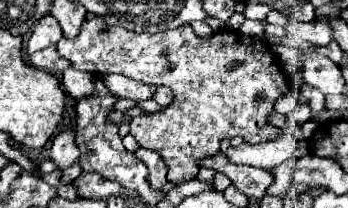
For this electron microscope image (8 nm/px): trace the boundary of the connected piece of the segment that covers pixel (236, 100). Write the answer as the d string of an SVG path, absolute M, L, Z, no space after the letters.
M95 16L83 22L77 38L73 40L61 38L57 50L77 70L93 74L119 72L125 74L127 78L147 84L163 84L173 90L175 96L169 108L163 108L161 112L145 112L143 116L131 118L131 134L141 146L159 152L159 156L165 160L169 168L167 180L173 184L193 180L199 172L199 168L195 168L197 162L205 156L215 156L221 146L221 140L231 140L235 136L241 136L247 144L259 144L275 140L281 134L277 126L269 124L269 116L273 114L275 100L291 90L291 82L287 80L285 72L279 68L277 58L273 56L269 44L261 38L241 36L241 32L237 30L231 32L229 28L215 32L209 38L199 38L189 24L157 34L147 34L147 32L137 34L121 26L109 26L103 18Z

